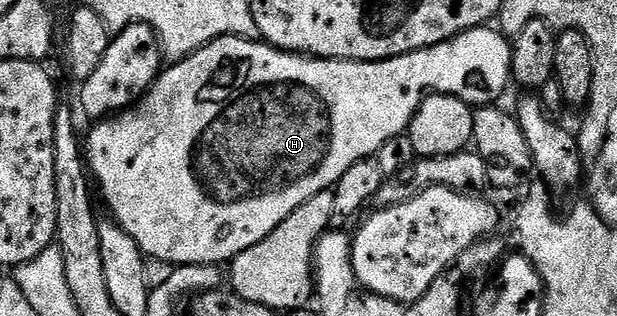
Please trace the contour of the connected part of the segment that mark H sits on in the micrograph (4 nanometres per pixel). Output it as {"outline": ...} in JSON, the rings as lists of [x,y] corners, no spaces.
{"outline":[[[496,27],[471,29],[429,49],[419,49],[385,61],[326,61],[299,53],[283,53],[260,39],[248,41],[244,37],[219,37],[186,59],[169,64],[135,105],[111,119],[97,120],[93,124],[96,126],[88,133],[88,139],[86,135],[86,165],[98,190],[99,200],[101,197],[105,207],[112,212],[109,213],[111,220],[134,238],[141,253],[158,261],[169,261],[174,266],[220,265],[231,262],[242,251],[254,247],[254,243],[266,239],[266,235],[270,235],[270,231],[274,231],[274,227],[285,221],[298,206],[306,203],[306,199],[335,187],[354,163],[375,158],[376,152],[390,143],[390,139],[407,134],[408,125],[429,94],[445,93],[473,107],[492,107],[499,102],[496,100],[507,91],[511,81],[512,47],[509,38]]]}

